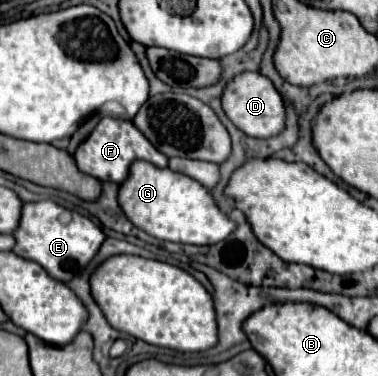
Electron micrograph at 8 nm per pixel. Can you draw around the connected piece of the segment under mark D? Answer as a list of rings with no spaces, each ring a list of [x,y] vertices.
[[[262,73],[236,75],[224,89],[222,107],[228,115],[228,119],[238,129],[242,129],[246,135],[256,137],[256,139],[270,139],[270,137],[278,135],[280,131],[284,131],[284,127],[286,127],[284,101],[280,97],[280,93],[276,91],[276,87],[272,85],[272,81],[268,77],[264,77]]]

